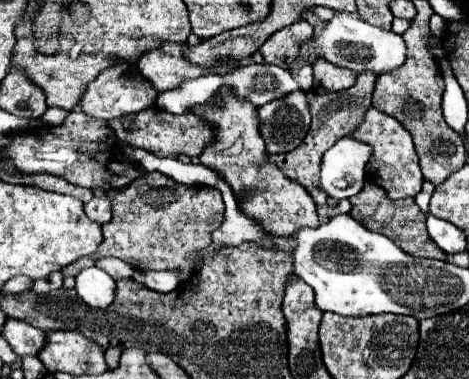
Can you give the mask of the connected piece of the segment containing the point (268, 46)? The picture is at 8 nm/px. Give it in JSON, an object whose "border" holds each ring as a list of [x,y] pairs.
{"border":[[[299,21],[293,23],[293,27],[285,27],[275,35],[271,35],[271,39],[267,39],[267,43],[259,51],[263,53],[265,63],[291,69],[301,53],[301,45],[307,39],[311,39],[311,35],[313,35],[313,27],[307,21]]]}

